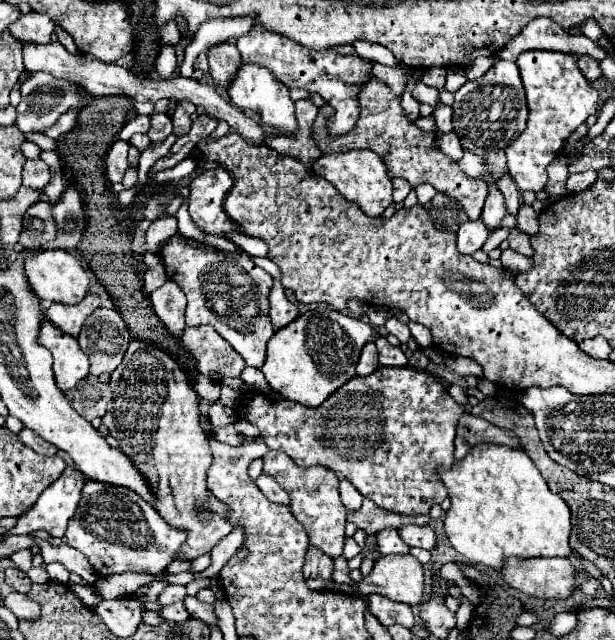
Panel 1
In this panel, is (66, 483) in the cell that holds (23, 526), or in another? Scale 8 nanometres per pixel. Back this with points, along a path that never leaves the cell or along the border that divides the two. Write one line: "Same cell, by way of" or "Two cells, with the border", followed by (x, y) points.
Same cell, by way of (43, 507), (74, 496)

